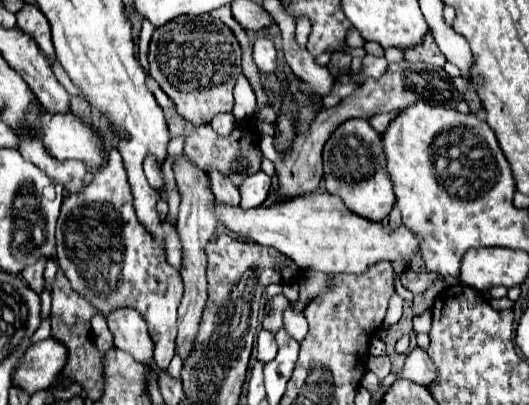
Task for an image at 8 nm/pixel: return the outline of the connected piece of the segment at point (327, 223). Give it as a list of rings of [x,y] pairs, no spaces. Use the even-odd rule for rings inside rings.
[[[303,194],[275,206],[257,206],[253,210],[243,210],[235,206],[225,206],[213,202],[213,212],[217,224],[225,226],[237,238],[247,242],[259,242],[261,246],[271,246],[283,256],[291,258],[303,270],[321,270],[325,274],[363,274],[373,262],[381,260],[399,260],[405,270],[395,279],[396,293],[405,301],[412,301],[414,295],[401,284],[401,277],[407,270],[407,261],[417,252],[419,238],[409,232],[405,226],[387,232],[383,224],[369,222],[357,214],[351,214],[341,200],[331,194]]]

